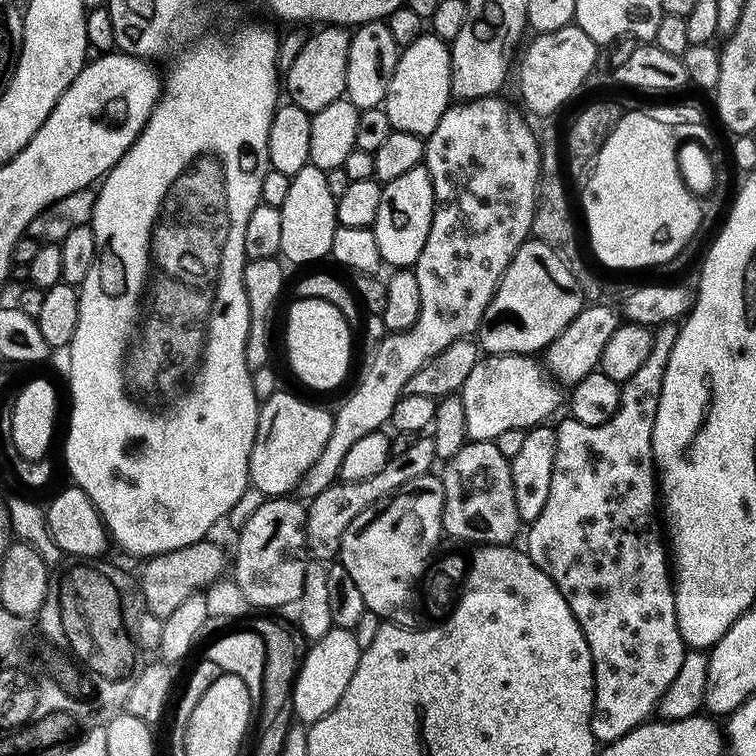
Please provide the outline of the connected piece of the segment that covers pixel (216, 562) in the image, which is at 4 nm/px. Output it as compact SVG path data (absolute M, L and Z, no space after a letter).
M205 538L190 546L182 546L178 550L147 557L143 561L144 569L138 572L145 609L148 612L152 611L157 618L174 614L175 608L182 606L186 598L208 589L215 580L225 575L224 556L226 556L225 549Z

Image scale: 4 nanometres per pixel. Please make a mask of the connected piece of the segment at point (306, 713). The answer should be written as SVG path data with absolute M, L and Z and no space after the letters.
M334 627L309 648L312 649L305 656L303 653L299 661L290 701L295 719L304 726L311 726L316 720L330 714L334 706L338 706L342 694L346 694L346 686L350 686L350 678L354 678L354 670L358 666L362 651L353 629Z

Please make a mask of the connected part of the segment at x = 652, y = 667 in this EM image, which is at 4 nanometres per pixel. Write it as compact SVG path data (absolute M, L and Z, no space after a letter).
M675 323L655 329L646 362L620 384L618 410L602 426L582 426L582 422L571 418L555 425L556 453L550 494L546 506L542 506L542 514L531 521L532 529L528 532L528 557L556 583L586 638L586 646L590 646L594 670L592 733L598 742L622 738L622 734L645 723L659 709L662 694L678 678L686 651L678 630L670 552L658 515L658 473L652 458L654 418L677 331Z

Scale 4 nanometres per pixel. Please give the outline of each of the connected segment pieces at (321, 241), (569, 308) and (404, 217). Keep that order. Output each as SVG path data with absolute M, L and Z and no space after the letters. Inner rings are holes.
M311 162L298 174L292 176L286 201L280 208L282 214L281 255L294 264L314 262L331 253L336 229L336 199L326 181L326 172L314 167ZM288 259L288 260L287 260Z
M529 238L525 240L524 245L514 254L510 266L502 274L502 278L496 287L496 293L490 298L490 306L482 314L482 322L478 329L478 344L487 355L490 356L526 356L529 354L543 353L570 322L585 307L586 301L580 288L574 282L574 274L566 270L566 262L550 250L541 240Z
M421 166L394 178L394 182L383 185L382 202L378 205L378 218L371 229L378 238L381 261L389 269L411 269L426 246L430 234L430 222L434 214L434 186L430 182L427 167Z

